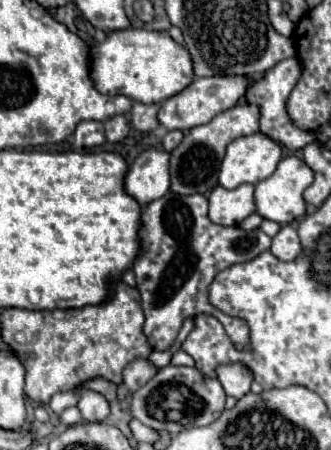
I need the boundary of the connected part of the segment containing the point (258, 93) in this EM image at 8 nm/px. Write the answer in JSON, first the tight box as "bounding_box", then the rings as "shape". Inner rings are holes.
{"bounding_box":[245,58,315,150],"shape":[[[285,58],[275,68],[271,68],[269,72],[265,72],[253,86],[249,86],[247,94],[245,94],[245,100],[249,104],[255,104],[259,108],[261,132],[265,136],[273,138],[277,144],[285,146],[287,150],[301,150],[301,148],[305,148],[307,144],[311,144],[315,140],[313,132],[305,132],[305,130],[299,130],[297,126],[293,126],[293,122],[289,120],[287,110],[285,110],[287,96],[293,90],[293,86],[297,84],[299,76],[301,76],[301,64],[299,64],[299,60],[297,58]]]}

